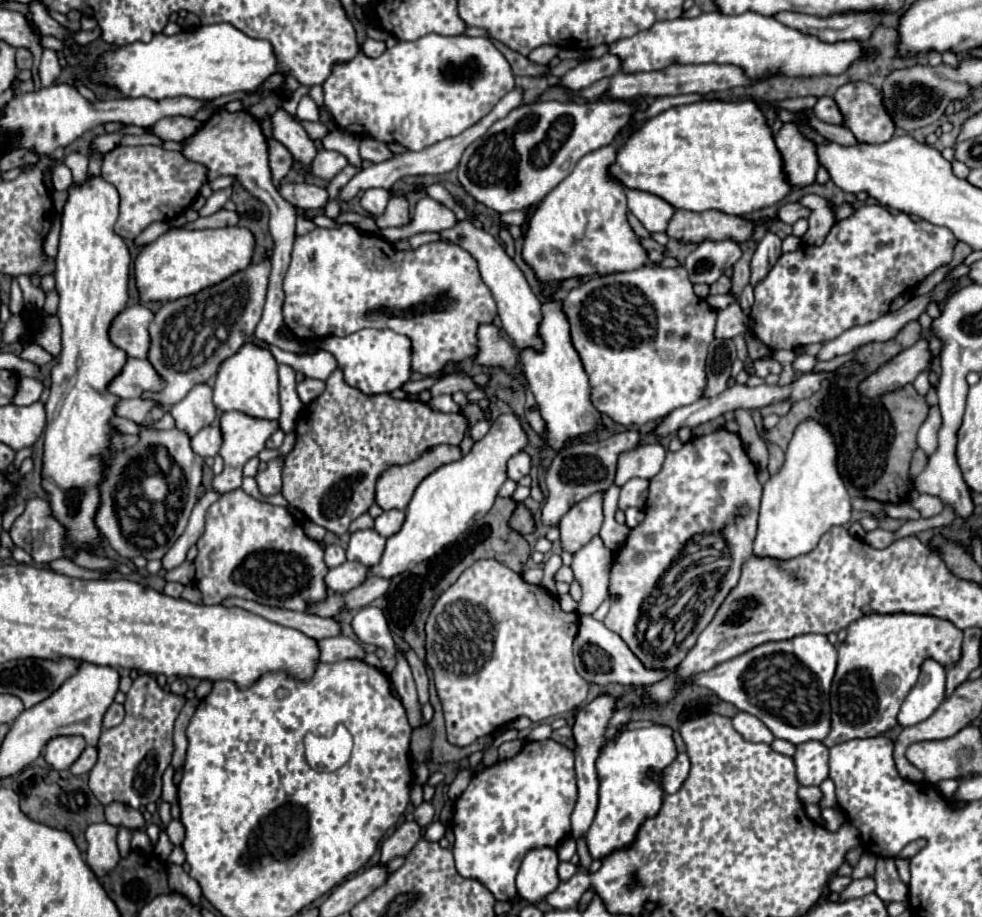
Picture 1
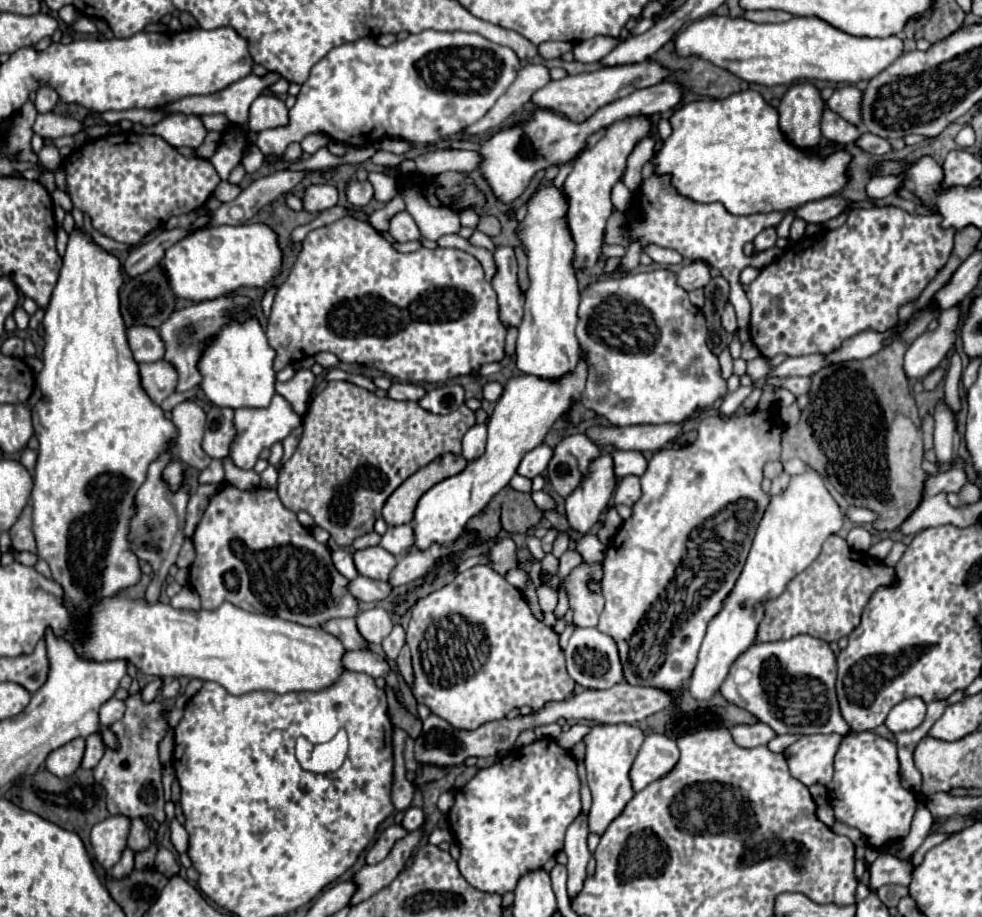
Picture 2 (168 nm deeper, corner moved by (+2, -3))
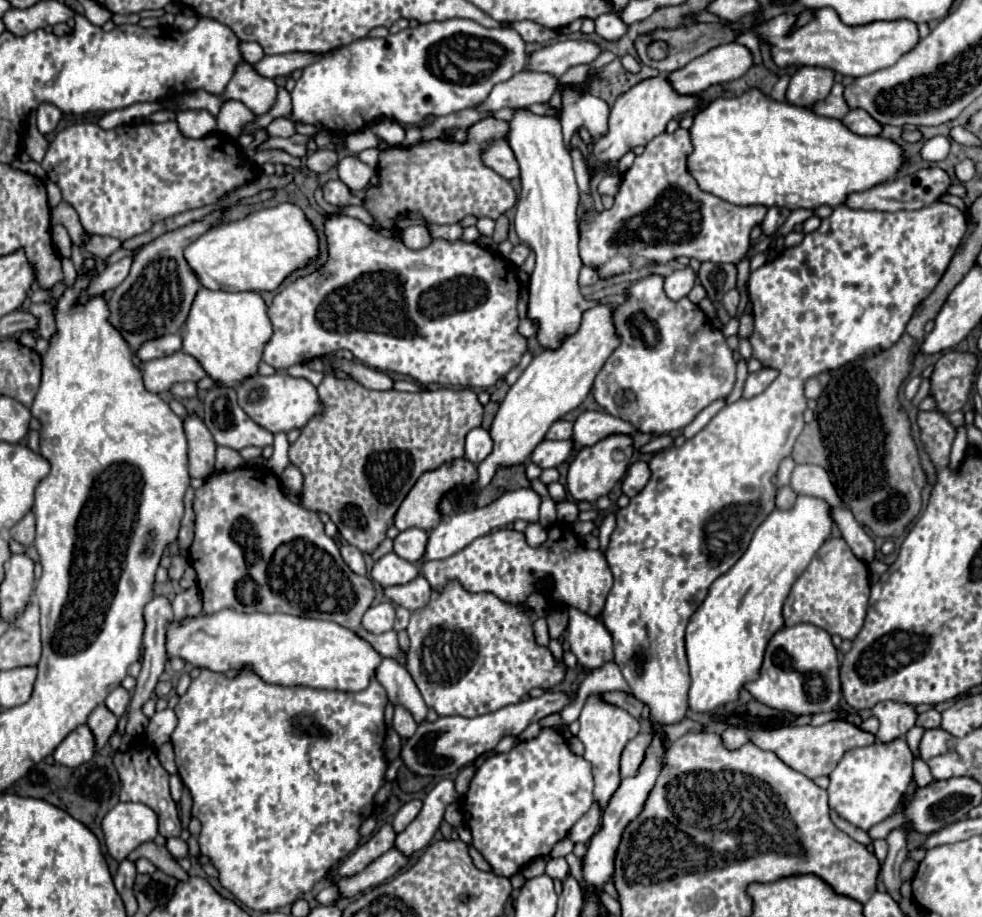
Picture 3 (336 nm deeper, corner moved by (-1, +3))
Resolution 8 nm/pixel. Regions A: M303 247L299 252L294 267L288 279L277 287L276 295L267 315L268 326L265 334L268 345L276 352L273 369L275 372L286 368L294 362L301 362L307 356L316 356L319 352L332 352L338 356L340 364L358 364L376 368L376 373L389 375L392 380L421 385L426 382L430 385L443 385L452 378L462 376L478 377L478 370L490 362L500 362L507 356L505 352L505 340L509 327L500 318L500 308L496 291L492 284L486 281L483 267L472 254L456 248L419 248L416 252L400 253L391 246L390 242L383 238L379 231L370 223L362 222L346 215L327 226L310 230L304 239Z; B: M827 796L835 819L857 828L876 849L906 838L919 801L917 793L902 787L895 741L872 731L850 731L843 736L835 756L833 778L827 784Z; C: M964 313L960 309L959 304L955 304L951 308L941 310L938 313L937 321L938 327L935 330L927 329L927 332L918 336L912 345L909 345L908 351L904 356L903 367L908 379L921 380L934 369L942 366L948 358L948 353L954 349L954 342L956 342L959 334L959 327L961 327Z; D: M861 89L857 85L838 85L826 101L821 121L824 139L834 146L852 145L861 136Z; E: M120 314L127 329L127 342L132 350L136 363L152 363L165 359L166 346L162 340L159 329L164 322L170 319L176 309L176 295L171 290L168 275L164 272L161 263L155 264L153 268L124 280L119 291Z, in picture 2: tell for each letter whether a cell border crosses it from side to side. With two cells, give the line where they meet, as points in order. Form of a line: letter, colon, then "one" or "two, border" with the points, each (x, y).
A: one
B: one
C: one
D: two, border (826, 107), (835, 111), (846, 120), (858, 125)
E: two, border (127, 329), (133, 325), (147, 325), (158, 331)

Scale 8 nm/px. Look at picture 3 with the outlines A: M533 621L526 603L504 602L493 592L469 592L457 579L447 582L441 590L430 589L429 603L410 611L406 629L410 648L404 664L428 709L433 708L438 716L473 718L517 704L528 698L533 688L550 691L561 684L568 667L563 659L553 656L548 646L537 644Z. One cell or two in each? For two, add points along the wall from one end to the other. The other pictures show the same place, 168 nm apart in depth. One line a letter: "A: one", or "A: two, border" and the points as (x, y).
A: one

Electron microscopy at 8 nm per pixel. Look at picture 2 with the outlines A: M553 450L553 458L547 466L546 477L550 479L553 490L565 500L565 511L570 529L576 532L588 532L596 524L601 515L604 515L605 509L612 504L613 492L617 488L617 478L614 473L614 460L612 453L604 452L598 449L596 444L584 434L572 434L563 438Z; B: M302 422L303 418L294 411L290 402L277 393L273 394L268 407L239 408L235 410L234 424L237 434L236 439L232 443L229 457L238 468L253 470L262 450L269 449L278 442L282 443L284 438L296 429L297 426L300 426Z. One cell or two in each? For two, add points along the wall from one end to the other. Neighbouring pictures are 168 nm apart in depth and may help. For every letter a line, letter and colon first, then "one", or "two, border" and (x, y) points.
A: two, border (601, 453), (588, 465), (588, 473), (564, 498)
B: one

